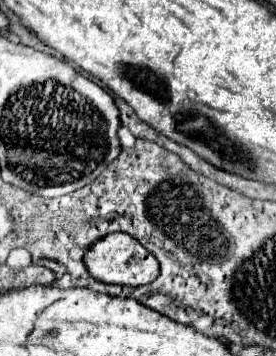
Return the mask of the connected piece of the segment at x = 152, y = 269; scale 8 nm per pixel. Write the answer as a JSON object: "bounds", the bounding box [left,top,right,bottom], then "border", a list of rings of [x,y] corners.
{"bounds":[84,232,158,286],"border":[[[114,232],[106,234],[84,254],[84,266],[88,274],[104,284],[122,284],[122,286],[144,286],[158,276],[158,260],[130,234]]]}

